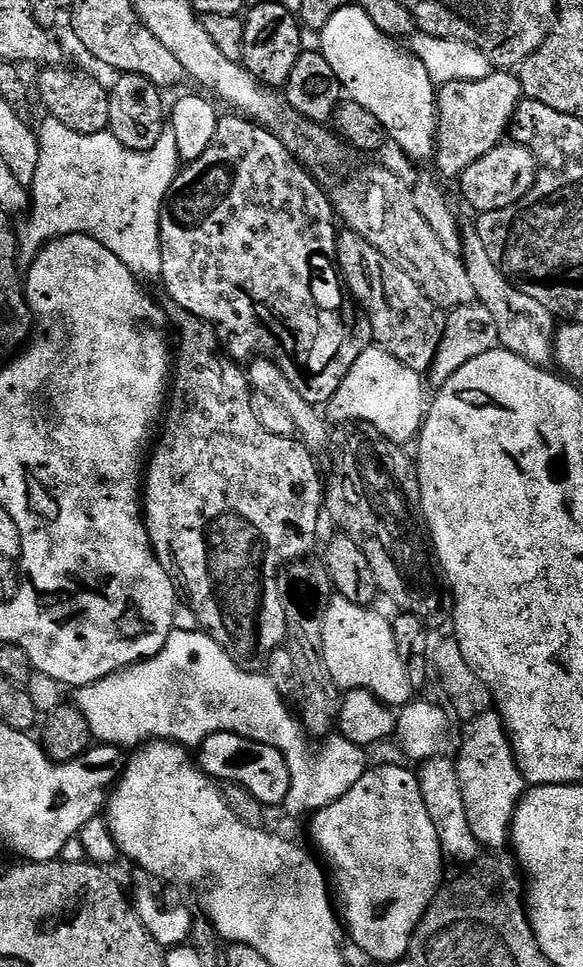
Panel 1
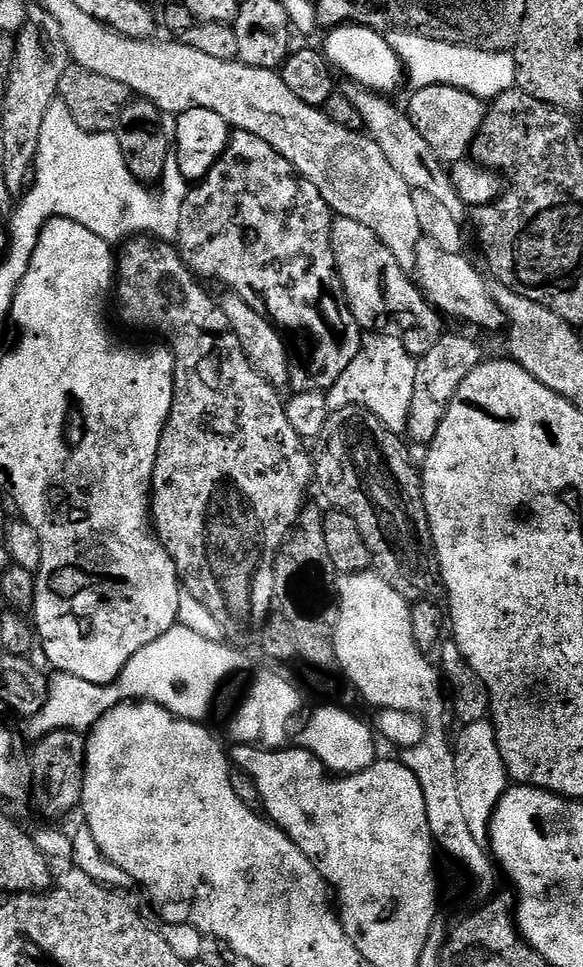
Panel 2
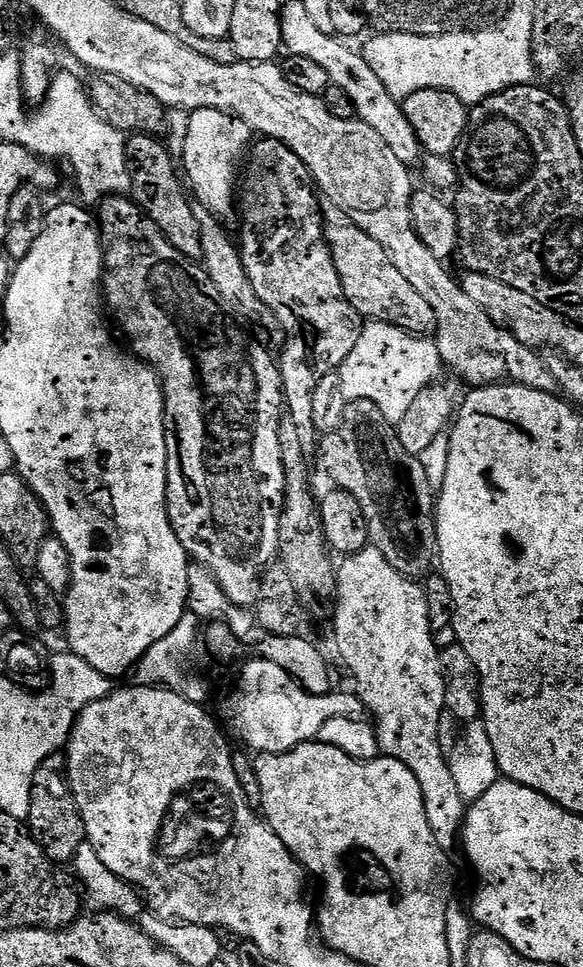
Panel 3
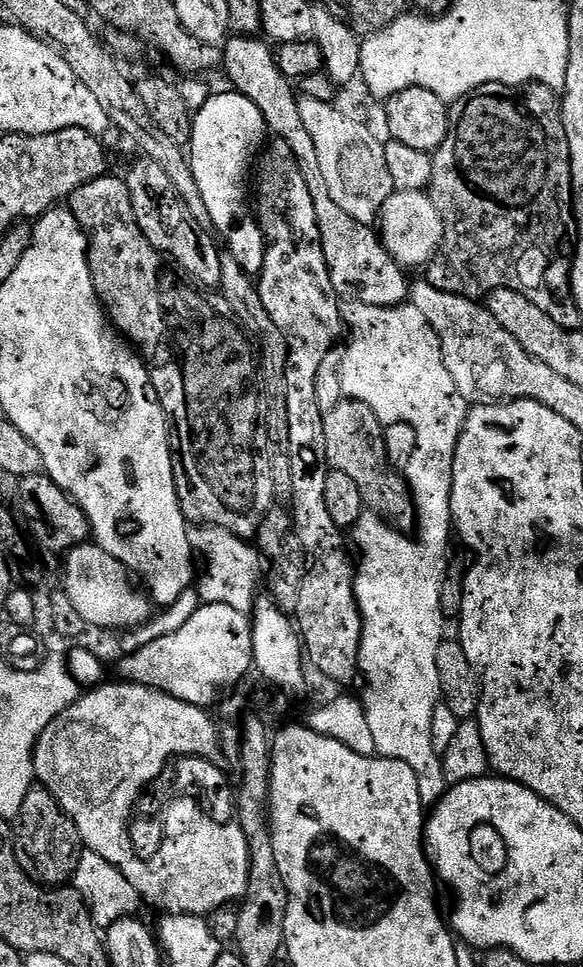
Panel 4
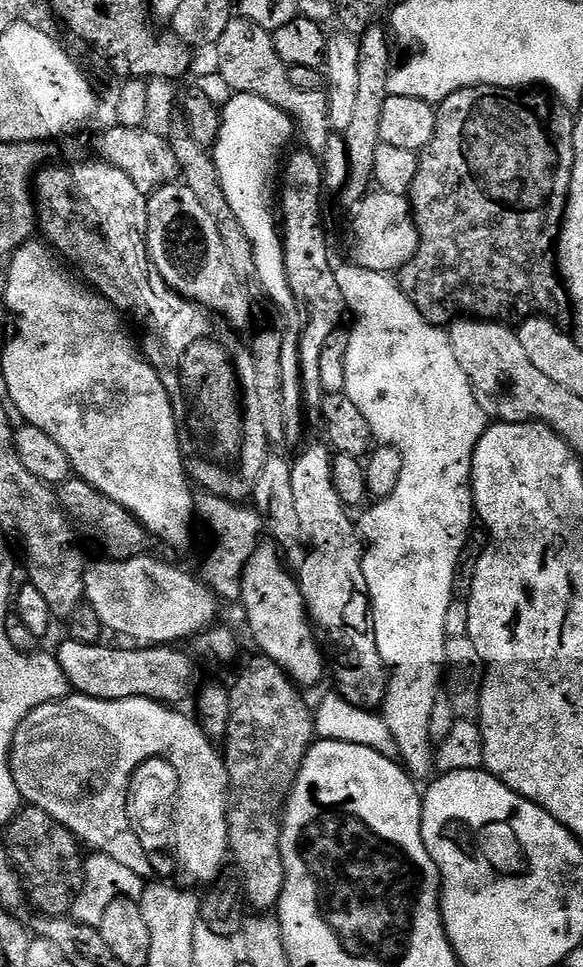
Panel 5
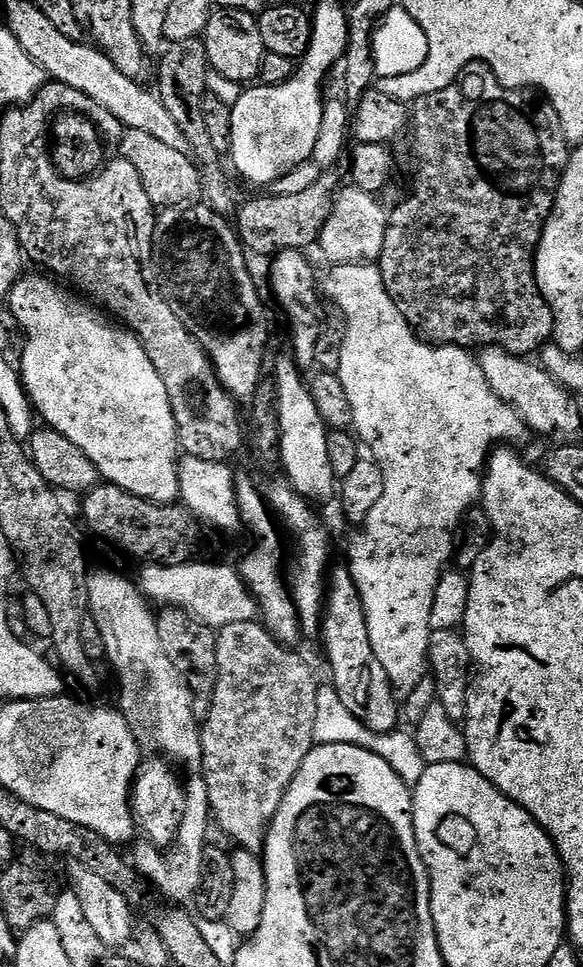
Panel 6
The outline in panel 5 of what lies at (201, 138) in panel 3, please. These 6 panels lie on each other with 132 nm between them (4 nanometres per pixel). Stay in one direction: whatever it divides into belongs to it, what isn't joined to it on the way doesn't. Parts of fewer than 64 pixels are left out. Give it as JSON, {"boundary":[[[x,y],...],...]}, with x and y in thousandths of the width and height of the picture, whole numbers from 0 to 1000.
{"boundary":[[[415,95],[398,97],[383,110],[372,145],[360,157],[370,169],[381,201],[388,203],[401,225],[408,225],[408,234],[415,234],[415,242],[422,242],[432,252],[436,279],[443,279],[443,287],[458,295],[458,303],[475,313],[480,329],[497,327],[511,321],[508,309],[497,300],[497,287],[491,283],[487,250],[477,235],[477,223],[470,218],[470,187],[484,170],[480,153],[491,152],[501,141],[504,145],[504,125],[499,120],[456,105],[456,101]]]}

